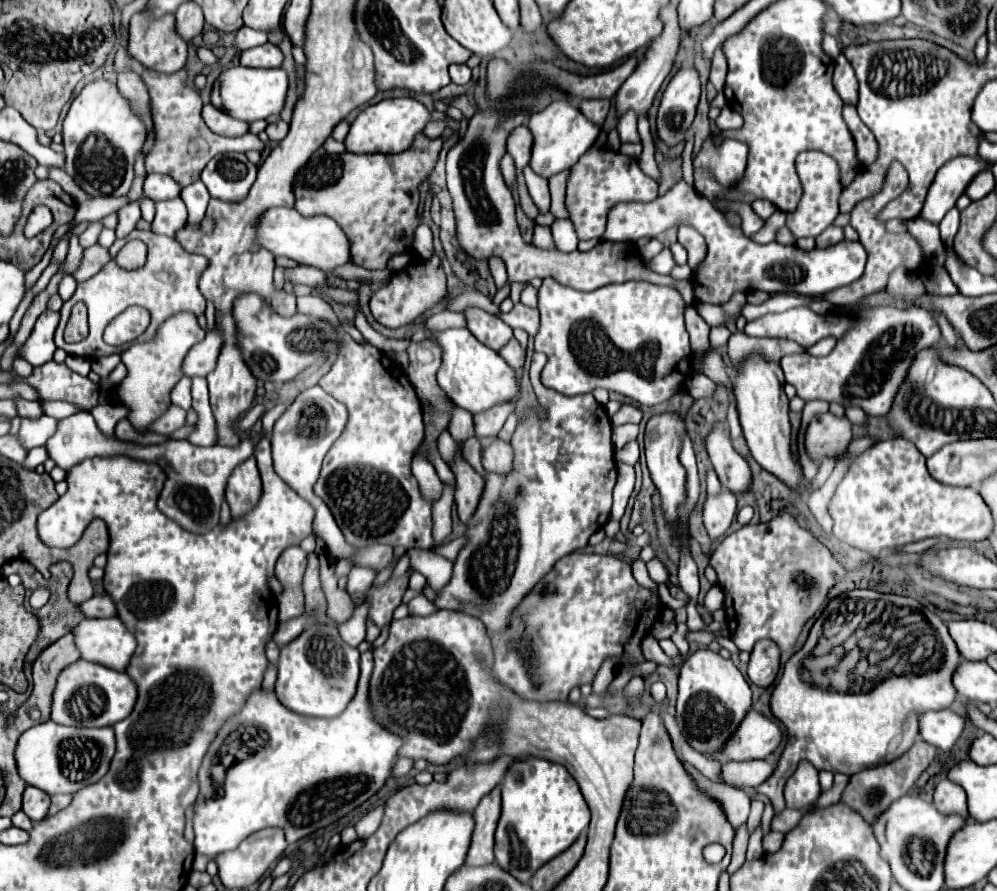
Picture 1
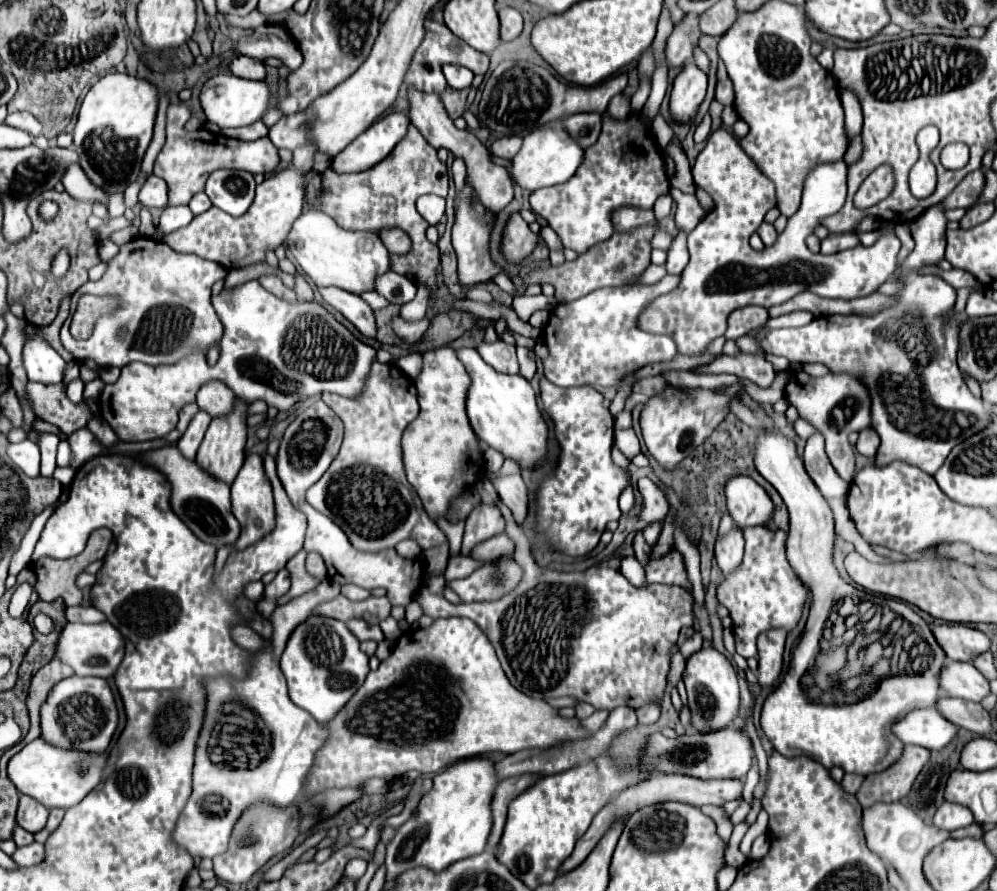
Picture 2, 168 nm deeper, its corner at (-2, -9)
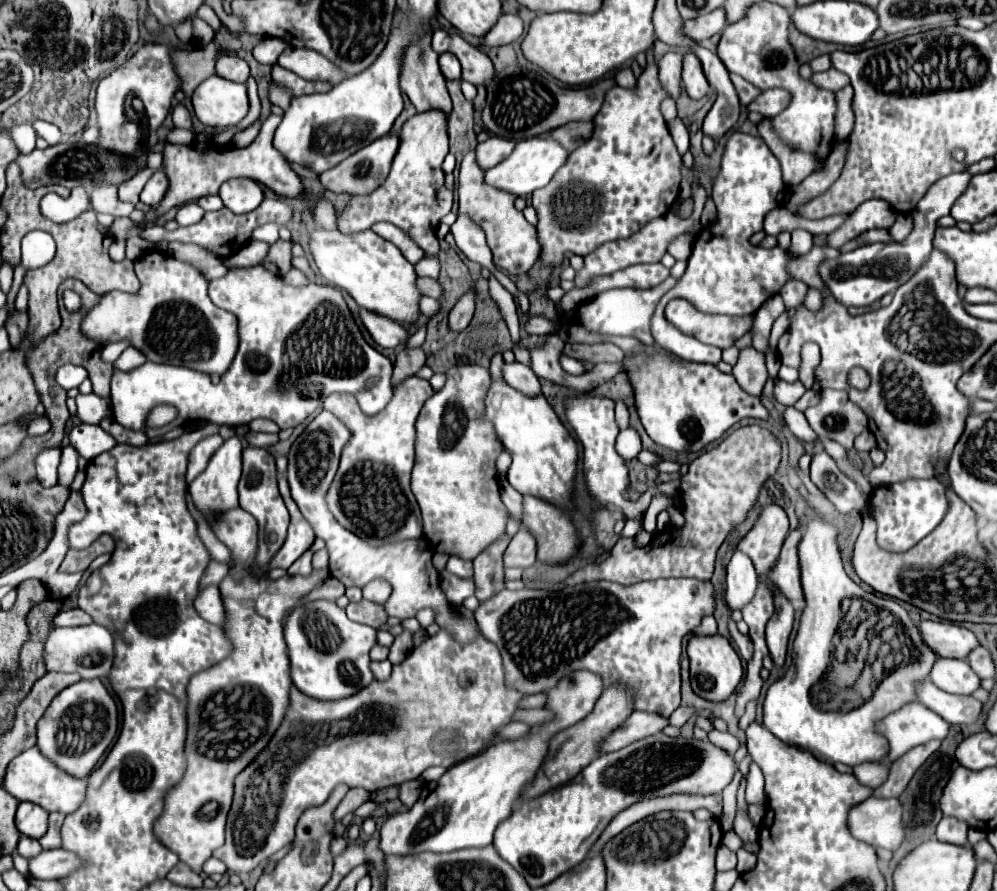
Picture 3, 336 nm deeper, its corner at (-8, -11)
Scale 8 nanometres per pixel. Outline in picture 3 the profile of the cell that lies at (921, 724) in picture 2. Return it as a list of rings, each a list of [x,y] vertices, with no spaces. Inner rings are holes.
[[[912,702],[900,708],[900,712],[892,712],[892,716],[880,722],[880,732],[890,742],[890,760],[896,760],[910,748],[926,744],[928,740],[944,740],[948,730],[950,724],[920,702]]]

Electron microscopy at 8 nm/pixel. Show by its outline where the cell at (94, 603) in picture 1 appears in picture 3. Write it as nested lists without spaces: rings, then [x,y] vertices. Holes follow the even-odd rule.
[[[72,608],[72,610],[62,610],[56,620],[52,620],[54,626],[84,626],[84,624],[92,624],[92,618],[80,610],[80,608]]]

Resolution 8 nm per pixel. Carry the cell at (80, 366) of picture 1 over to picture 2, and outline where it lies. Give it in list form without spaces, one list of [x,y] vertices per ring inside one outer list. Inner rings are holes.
[[[74,380],[74,382],[70,382],[70,384],[66,386],[66,396],[70,398],[70,402],[82,402],[82,400],[84,400],[84,398],[82,398],[82,390],[84,390],[82,382],[80,382],[80,380]]]

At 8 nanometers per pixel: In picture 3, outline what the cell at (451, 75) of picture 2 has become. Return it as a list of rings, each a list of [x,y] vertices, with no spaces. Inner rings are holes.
[[[444,54],[440,56],[440,68],[442,68],[442,74],[446,76],[446,80],[462,80],[462,68],[460,68],[460,62],[456,60],[456,56],[452,54]]]

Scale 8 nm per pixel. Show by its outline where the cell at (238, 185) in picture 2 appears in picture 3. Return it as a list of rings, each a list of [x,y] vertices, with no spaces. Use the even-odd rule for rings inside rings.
[[[230,178],[220,186],[218,194],[234,214],[252,212],[262,202],[262,186],[250,178]]]

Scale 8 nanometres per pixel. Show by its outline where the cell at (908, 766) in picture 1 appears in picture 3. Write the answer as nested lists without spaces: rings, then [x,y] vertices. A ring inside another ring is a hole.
[[[932,740],[928,744],[922,744],[922,746],[916,746],[912,748],[910,752],[906,752],[904,756],[900,756],[898,760],[890,762],[890,774],[888,774],[888,780],[878,786],[872,796],[878,796],[878,798],[898,798],[908,782],[912,780],[914,772],[940,748],[940,742],[938,740]]]

